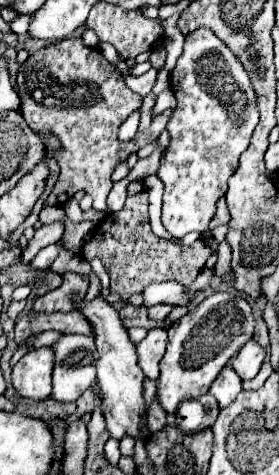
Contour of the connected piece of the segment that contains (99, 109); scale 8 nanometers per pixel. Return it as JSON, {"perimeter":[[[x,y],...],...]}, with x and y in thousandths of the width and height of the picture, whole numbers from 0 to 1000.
{"perimeter":[[[233,80],[111,114],[68,139],[61,194],[75,206],[75,240],[97,261],[140,286],[168,278],[204,282],[226,303],[226,320],[204,324],[219,366],[161,425],[211,434],[226,434],[269,404],[305,400],[333,417],[333,442],[384,442],[405,358],[448,341],[462,324],[563,299],[620,240],[620,232],[591,232],[584,240],[548,244],[534,278],[498,278],[477,295],[434,303],[419,295],[419,269],[470,232],[502,227],[513,206],[455,185],[434,152],[369,122],[362,105],[297,97],[290,80]]]}

